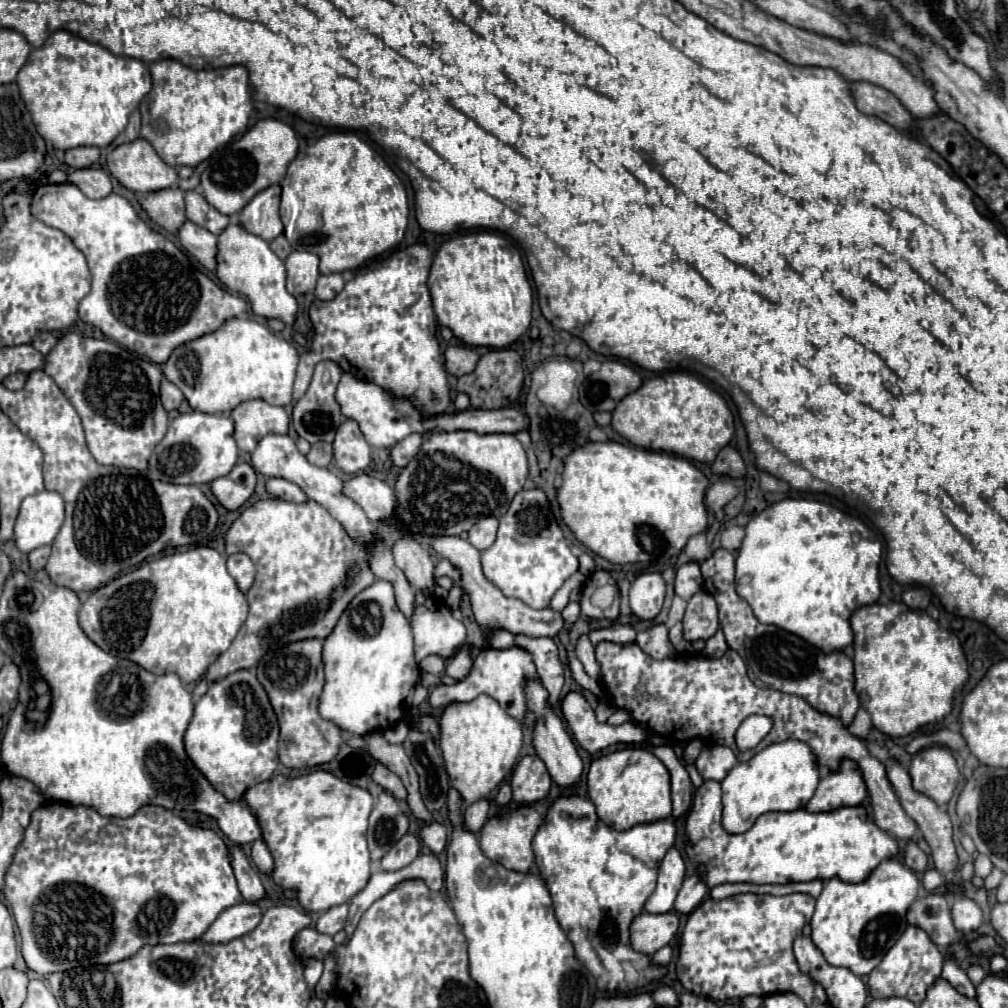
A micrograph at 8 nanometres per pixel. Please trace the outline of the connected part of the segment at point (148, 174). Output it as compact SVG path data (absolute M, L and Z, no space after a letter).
M146 139L116 147L108 155L108 169L122 187L136 193L170 189L178 179L176 167L164 163Z

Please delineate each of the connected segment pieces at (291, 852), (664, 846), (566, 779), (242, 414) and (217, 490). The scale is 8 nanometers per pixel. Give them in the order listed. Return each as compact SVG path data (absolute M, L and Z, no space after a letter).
M312 771L298 777L274 775L268 781L262 781L244 793L244 801L256 813L262 839L268 845L274 871L272 879L276 885L294 891L298 903L306 913L322 913L334 905L342 905L350 901L370 877L370 855L366 845L366 829L368 829L368 815L374 807L372 795L348 781L342 781L330 771Z
M580 795L554 799L532 839L536 867L552 893L556 919L574 943L576 957L596 977L598 989L602 991L628 993L666 973L664 967L650 965L648 955L634 953L628 927L652 895L660 861L674 841L674 819L660 819L628 831L616 831L604 825L592 801Z
M526 679L524 681L524 695L526 695L526 707L530 713L534 713L534 733L532 733L532 745L536 749L536 755L544 761L544 765L548 767L550 777L562 785L562 787L570 787L574 785L580 775L582 775L582 759L578 757L576 745L572 741L572 737L568 735L568 731L564 729L562 719L556 715L554 707L548 701L548 691L542 685L540 679Z
M252 399L240 403L232 411L232 419L236 423L236 443L242 451L252 453L258 441L272 433L288 433L290 417L284 407L276 407L266 403L264 399Z
M236 463L228 475L218 477L210 483L214 497L228 511L236 511L240 505L244 505L254 493L254 487L256 473L248 463Z

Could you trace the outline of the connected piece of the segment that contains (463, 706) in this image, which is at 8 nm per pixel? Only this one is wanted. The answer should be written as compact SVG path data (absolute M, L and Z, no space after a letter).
M478 695L468 703L450 703L440 715L440 749L452 787L460 793L464 805L488 797L504 781L518 761L524 733L520 721L510 717L496 699Z

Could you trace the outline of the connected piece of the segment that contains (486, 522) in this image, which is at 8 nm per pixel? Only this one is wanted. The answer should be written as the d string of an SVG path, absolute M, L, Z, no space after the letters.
M484 517L468 531L468 535L470 535L468 539L478 551L484 551L494 543L496 531L498 531L498 519L496 517Z

